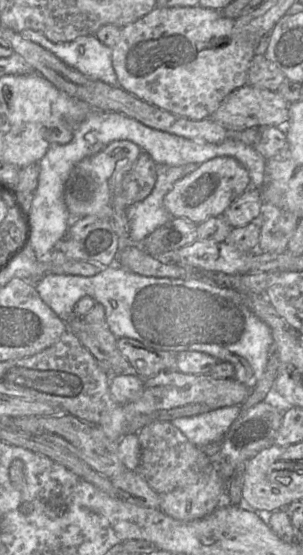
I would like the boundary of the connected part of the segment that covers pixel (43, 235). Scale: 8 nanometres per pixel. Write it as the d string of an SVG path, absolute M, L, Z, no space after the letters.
M93 110L75 130L72 140L64 145L51 144L46 154L38 161L38 185L28 212L32 233L30 247L37 258L51 252L61 241L71 224L72 218L64 202L65 183L74 166L82 159L95 155L115 140L129 140L147 152L157 165L182 166L202 164L214 157L228 156L236 159L249 173L251 186L260 189L266 182L266 160L254 149L238 140L228 139L211 144L186 139L178 135L150 128L141 122L117 112Z

